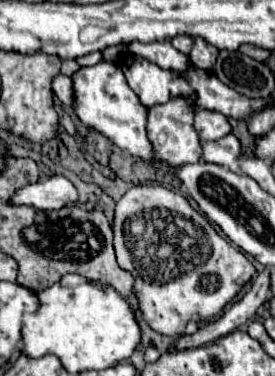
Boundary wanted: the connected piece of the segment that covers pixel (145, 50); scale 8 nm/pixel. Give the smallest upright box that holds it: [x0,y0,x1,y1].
[128,41,190,73]

